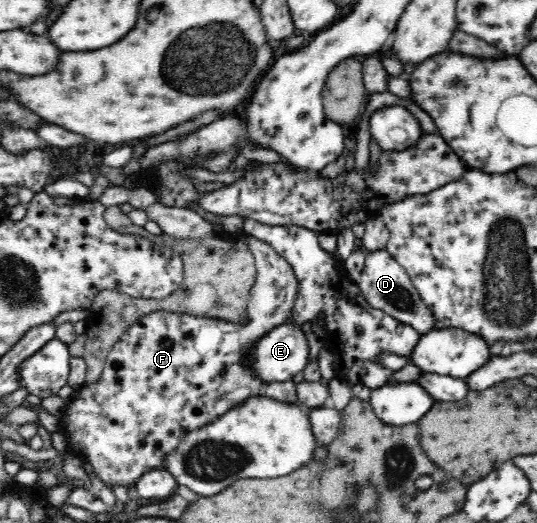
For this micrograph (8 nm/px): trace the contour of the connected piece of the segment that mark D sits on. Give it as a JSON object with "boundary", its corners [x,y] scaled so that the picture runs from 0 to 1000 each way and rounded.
{"boundary":[[[715,476],[682,484],[667,551],[691,589],[715,595],[732,610],[764,621],[780,641],[795,641],[812,629],[810,604],[803,589],[788,577],[756,514],[750,514],[749,507],[743,507],[743,501],[736,499]]]}

